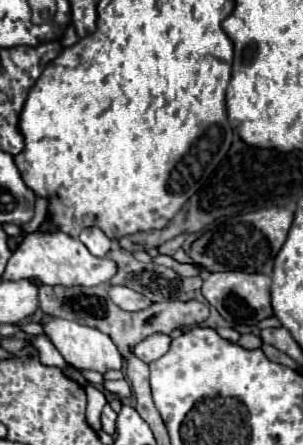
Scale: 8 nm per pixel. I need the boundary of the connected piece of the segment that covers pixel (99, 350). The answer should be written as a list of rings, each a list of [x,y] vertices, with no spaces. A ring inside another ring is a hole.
[[[44,317],[42,325],[44,325],[44,333],[62,353],[62,357],[76,369],[90,369],[90,371],[106,373],[110,369],[124,367],[122,353],[118,351],[118,347],[114,347],[114,341],[108,335],[102,335],[102,331],[94,331],[94,327],[86,327],[82,323],[74,323],[74,321],[58,319],[58,317]]]

